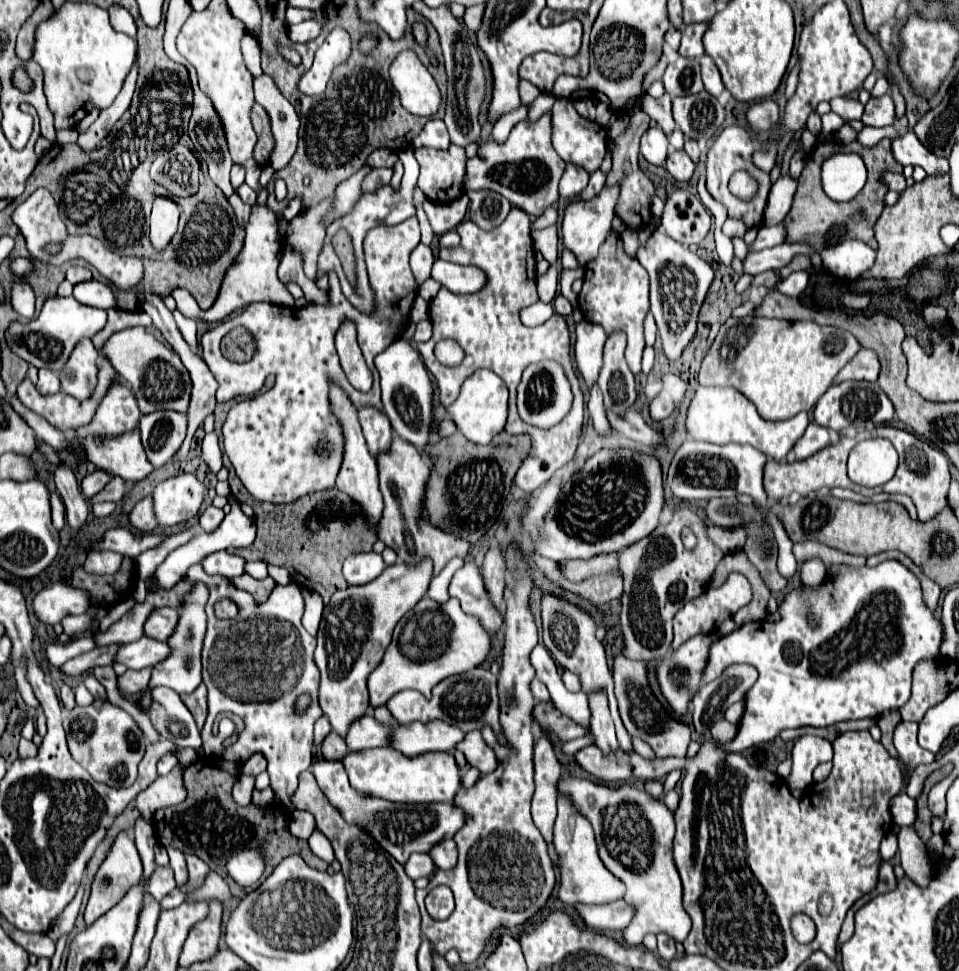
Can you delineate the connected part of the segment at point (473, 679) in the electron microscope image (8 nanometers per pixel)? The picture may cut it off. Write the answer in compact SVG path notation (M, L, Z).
M478 666L474 670L464 672L462 676L448 676L444 678L440 684L434 686L432 690L432 698L424 698L420 692L414 690L402 690L398 694L394 694L388 702L386 708L392 712L392 716L398 722L430 722L430 720L442 720L450 726L460 728L464 734L472 732L472 730L482 730L486 724L494 730L496 740L502 746L508 746L504 734L502 734L502 726L500 726L500 698L498 698L498 688L496 688L498 678L486 668L486 666Z

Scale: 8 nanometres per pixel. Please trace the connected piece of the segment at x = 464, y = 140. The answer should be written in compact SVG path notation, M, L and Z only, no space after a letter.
M448 4L434 8L430 12L420 12L420 14L436 28L436 32L440 36L440 46L442 46L446 76L448 76L444 124L450 132L450 140L462 148L472 142L480 142L478 112L480 112L480 104L486 94L486 76L484 76L484 66L482 66L482 54L478 50L474 38L464 34L464 24L450 14Z

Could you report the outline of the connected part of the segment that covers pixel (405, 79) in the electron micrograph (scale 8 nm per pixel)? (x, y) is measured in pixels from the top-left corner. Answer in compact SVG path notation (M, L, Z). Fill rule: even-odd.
M406 50L398 54L390 66L390 78L408 112L434 114L438 110L442 100L440 90L414 52Z

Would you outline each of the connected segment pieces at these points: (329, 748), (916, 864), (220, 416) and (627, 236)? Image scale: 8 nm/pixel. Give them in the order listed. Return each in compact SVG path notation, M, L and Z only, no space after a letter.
M336 732L328 734L322 744L324 760L342 760L344 754L348 754L348 746L346 746L344 738L340 738Z
M902 826L897 839L902 868L918 886L926 886L930 878L930 858L924 842L920 842L920 836L912 830L912 826Z
M244 396L237 397L228 402L224 402L224 404L217 404L216 410L214 410L214 416L216 416L216 424L214 424L214 430L216 430L216 434L219 436L219 443L223 447L223 436L222 436L222 424L224 424L224 420L226 420L226 412L230 410L230 408L245 399Z
M626 228L624 232L622 232L622 240L624 240L624 248L628 250L628 254L636 254L636 250L638 250L638 234L636 232L632 232L630 228Z

